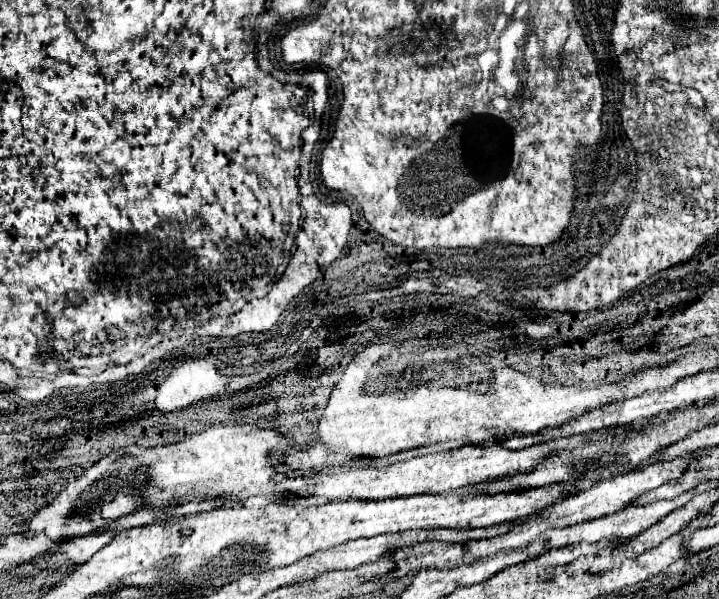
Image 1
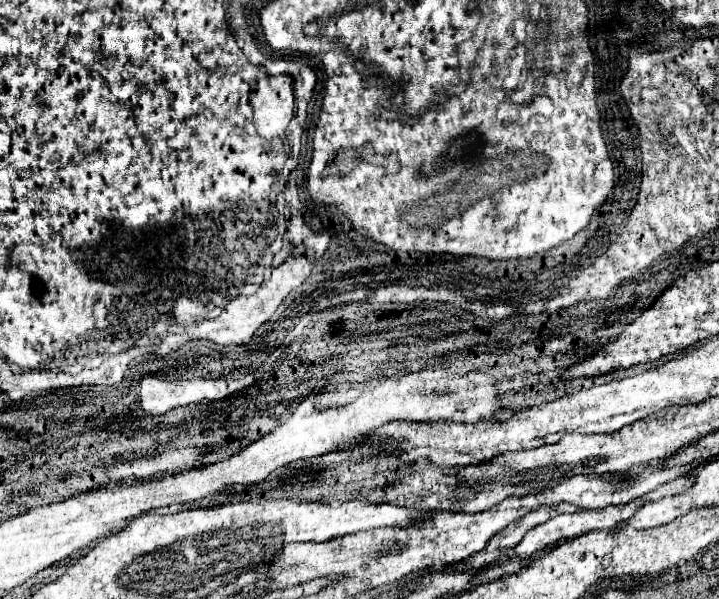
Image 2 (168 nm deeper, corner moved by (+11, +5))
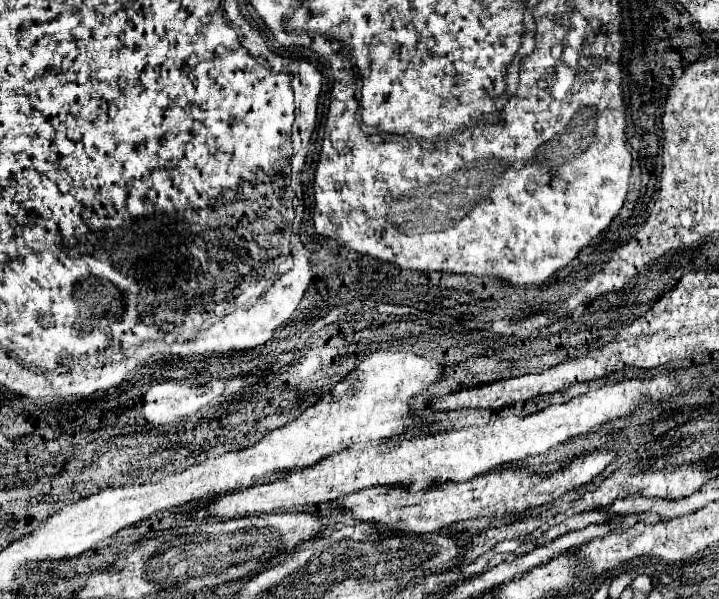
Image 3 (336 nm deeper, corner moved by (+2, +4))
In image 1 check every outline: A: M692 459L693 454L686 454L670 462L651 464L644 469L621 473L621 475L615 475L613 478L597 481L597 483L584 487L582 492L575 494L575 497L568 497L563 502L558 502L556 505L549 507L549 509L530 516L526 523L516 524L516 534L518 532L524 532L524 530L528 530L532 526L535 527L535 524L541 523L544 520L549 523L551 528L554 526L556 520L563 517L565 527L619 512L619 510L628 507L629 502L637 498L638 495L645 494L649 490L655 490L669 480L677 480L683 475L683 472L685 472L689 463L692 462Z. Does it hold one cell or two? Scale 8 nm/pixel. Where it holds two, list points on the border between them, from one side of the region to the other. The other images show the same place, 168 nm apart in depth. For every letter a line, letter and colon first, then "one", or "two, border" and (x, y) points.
A: one

